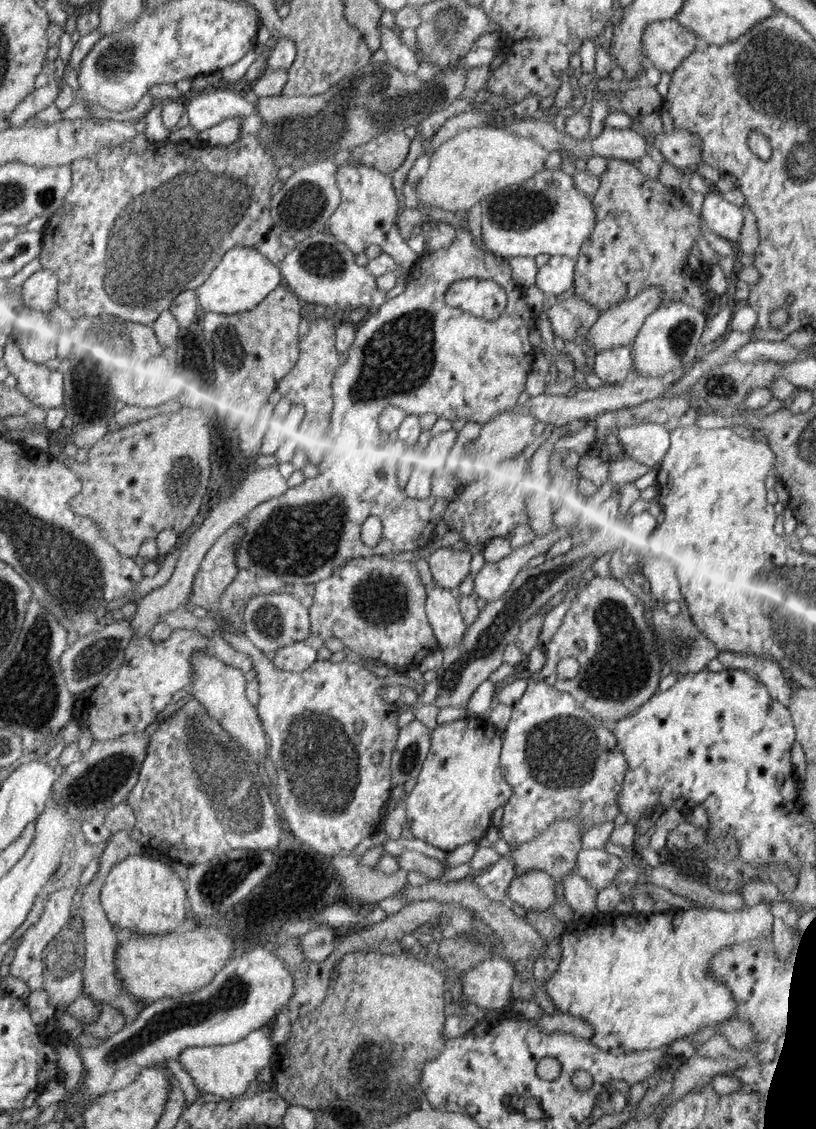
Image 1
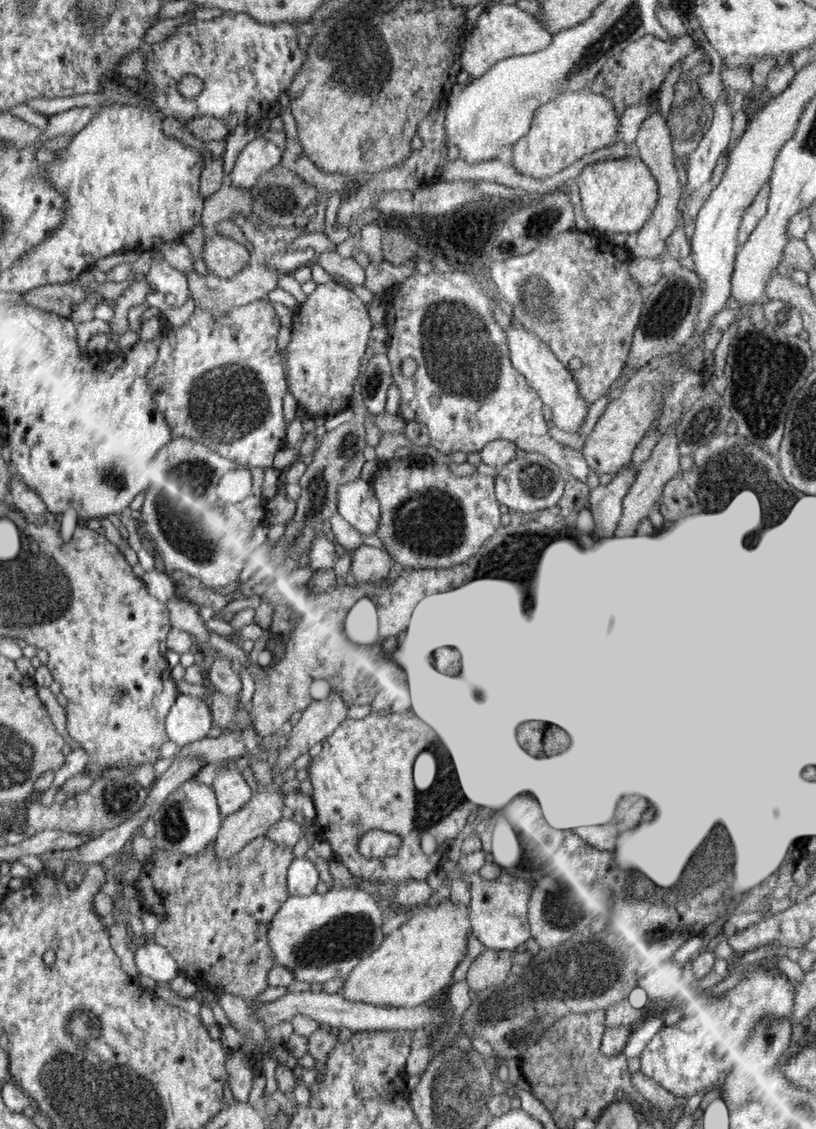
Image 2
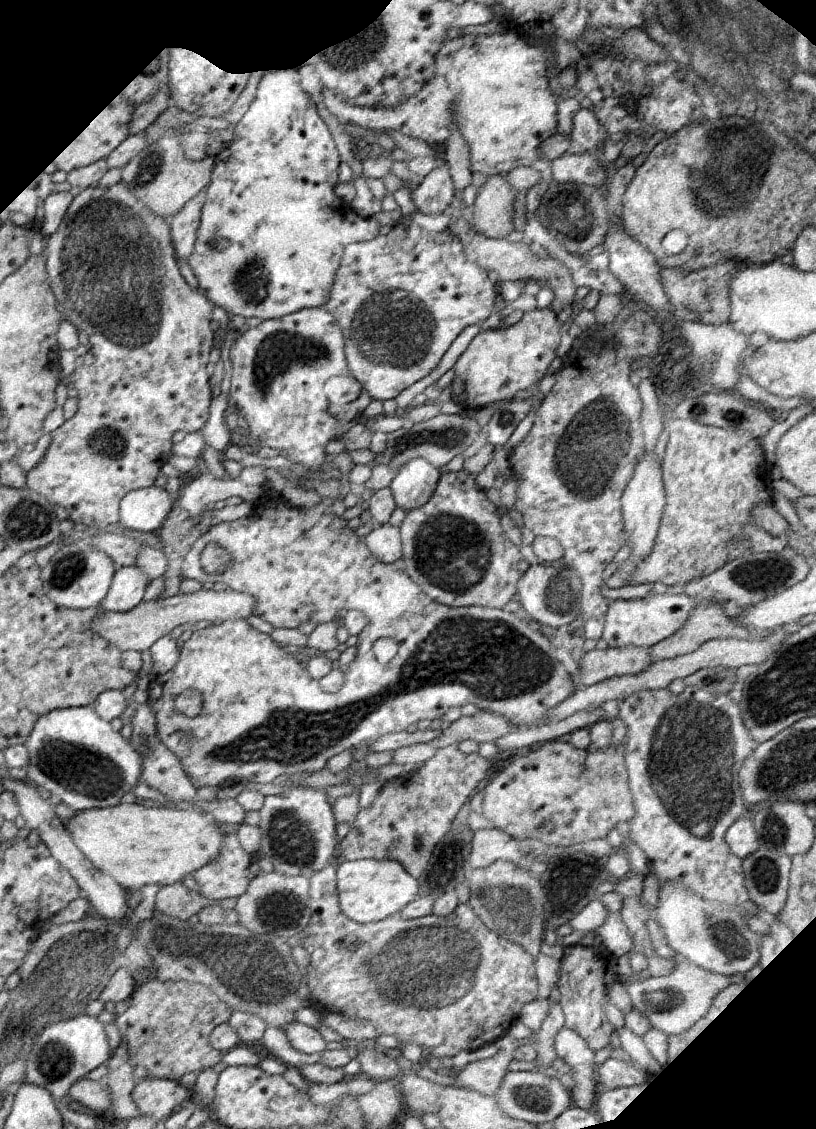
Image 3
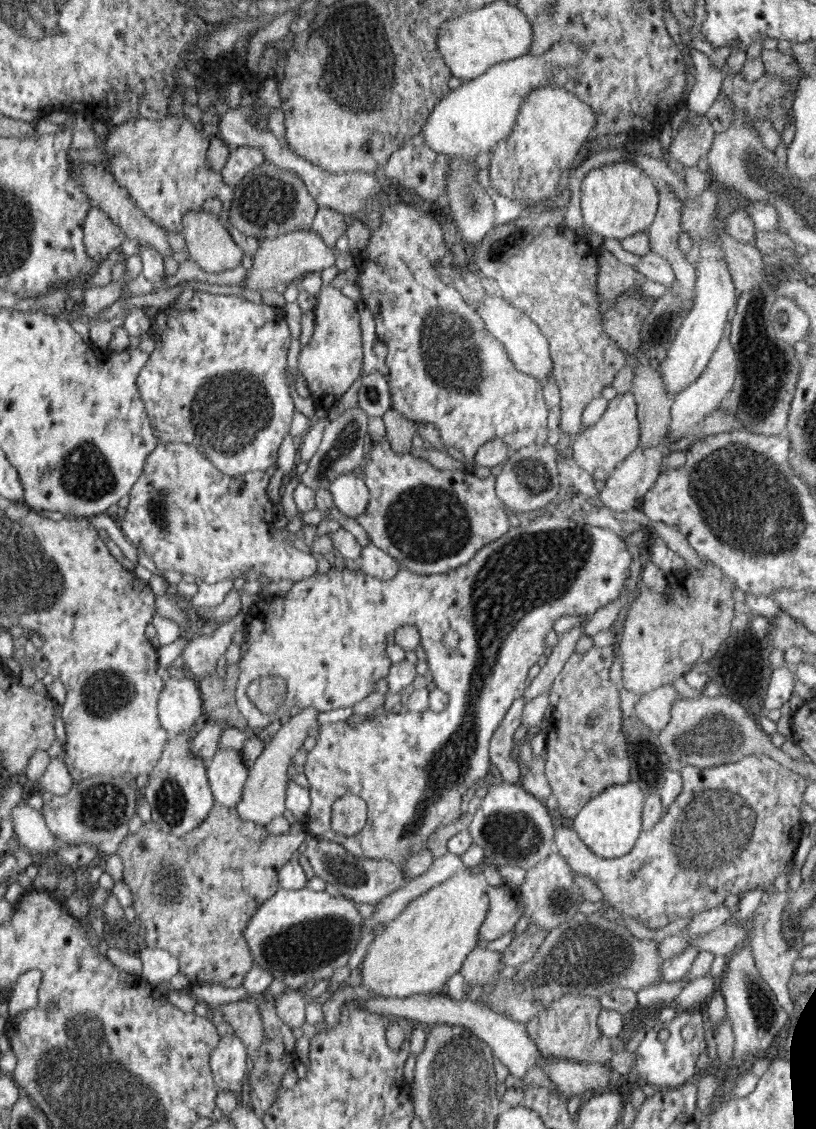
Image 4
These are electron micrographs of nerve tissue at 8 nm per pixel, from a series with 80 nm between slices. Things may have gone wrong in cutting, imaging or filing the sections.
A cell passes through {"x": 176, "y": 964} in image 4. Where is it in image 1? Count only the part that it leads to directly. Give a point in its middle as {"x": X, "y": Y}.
{"x": 725, "y": 219}

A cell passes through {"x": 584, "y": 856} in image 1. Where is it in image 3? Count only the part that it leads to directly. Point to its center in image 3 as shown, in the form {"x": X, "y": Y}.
{"x": 434, "y": 195}

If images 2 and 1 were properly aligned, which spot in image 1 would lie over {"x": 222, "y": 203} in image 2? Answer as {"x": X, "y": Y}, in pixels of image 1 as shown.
{"x": 536, "y": 950}

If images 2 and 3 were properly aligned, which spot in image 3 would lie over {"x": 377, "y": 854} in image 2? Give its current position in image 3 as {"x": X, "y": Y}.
{"x": 181, "y": 742}

